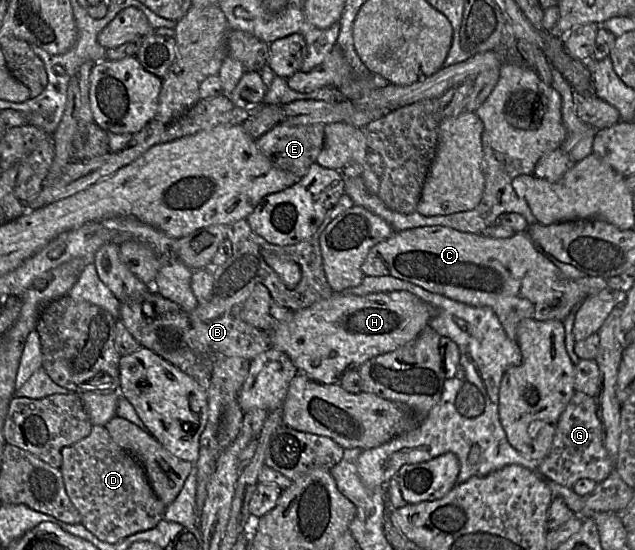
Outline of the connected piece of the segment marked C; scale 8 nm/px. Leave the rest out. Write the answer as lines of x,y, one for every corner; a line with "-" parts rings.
445,226
394,231
392,236
369,250
362,271
366,276
393,276
467,305
489,307
512,340
516,339
516,327
520,320
531,318
538,321
564,321
574,306
608,288
603,277
586,275
579,279
567,278
525,233
516,233
509,238
493,238

